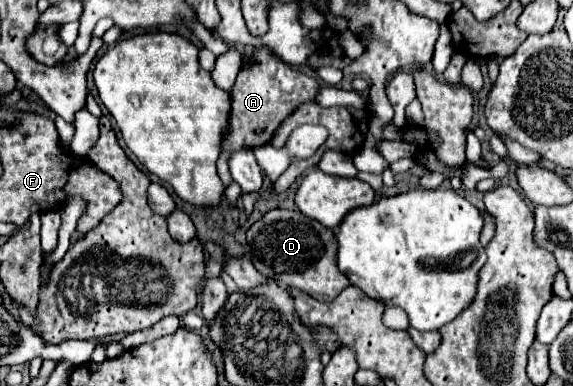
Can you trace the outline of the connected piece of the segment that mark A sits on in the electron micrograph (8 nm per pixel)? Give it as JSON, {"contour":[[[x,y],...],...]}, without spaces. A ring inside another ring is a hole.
{"contour":[[[257,47],[253,57],[255,57],[255,63],[239,71],[235,87],[231,89],[229,125],[233,127],[233,133],[223,141],[223,153],[217,161],[217,175],[225,187],[229,187],[231,183],[227,155],[239,147],[259,147],[269,143],[275,129],[283,123],[283,119],[287,119],[287,115],[291,115],[301,103],[315,101],[315,95],[319,91],[317,79],[311,79],[291,69],[271,49]]]}

